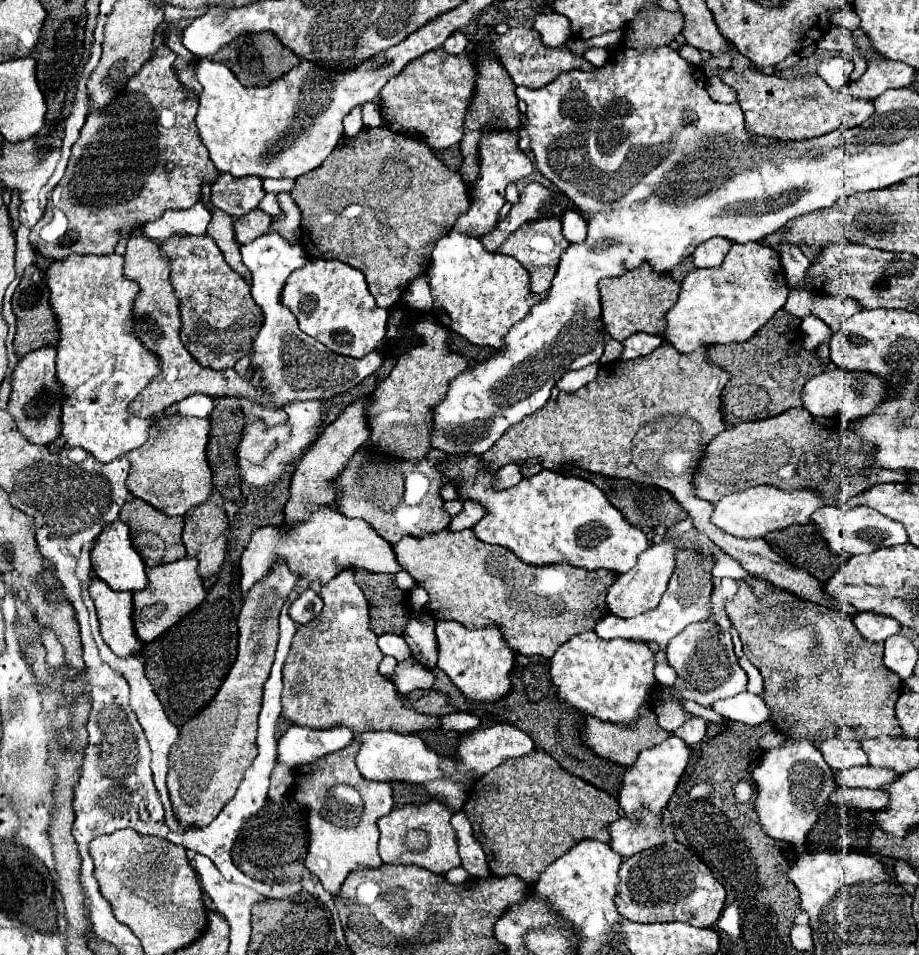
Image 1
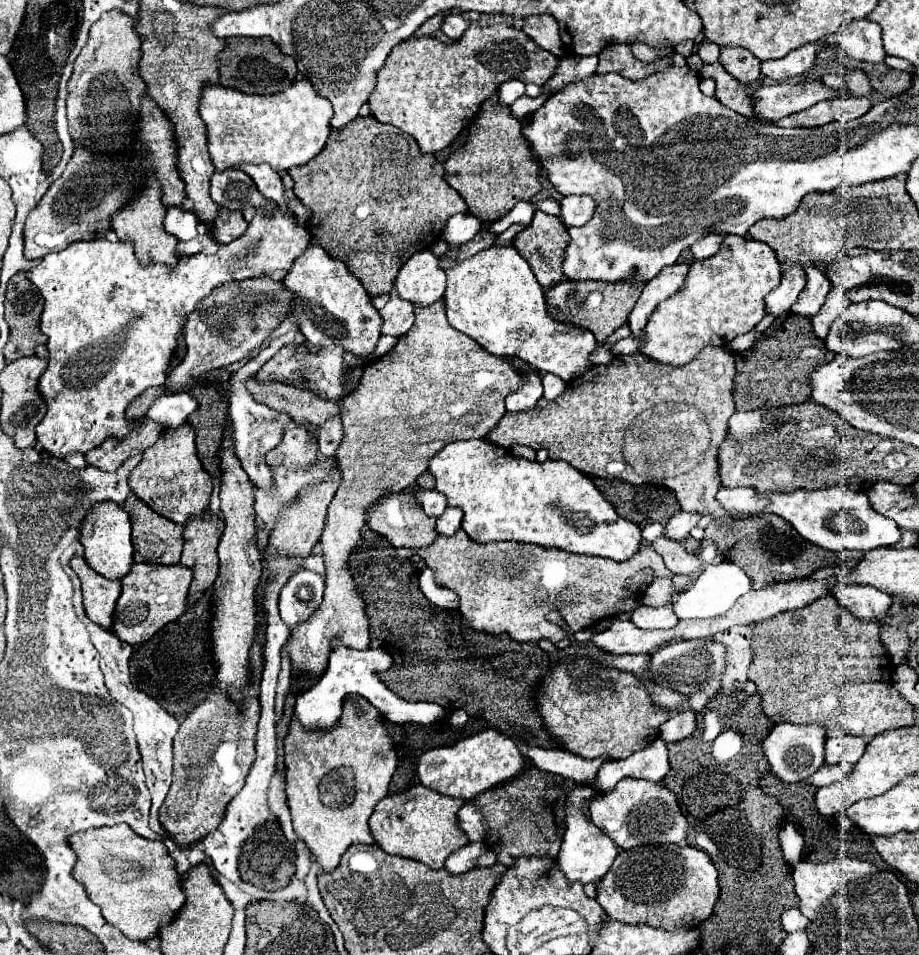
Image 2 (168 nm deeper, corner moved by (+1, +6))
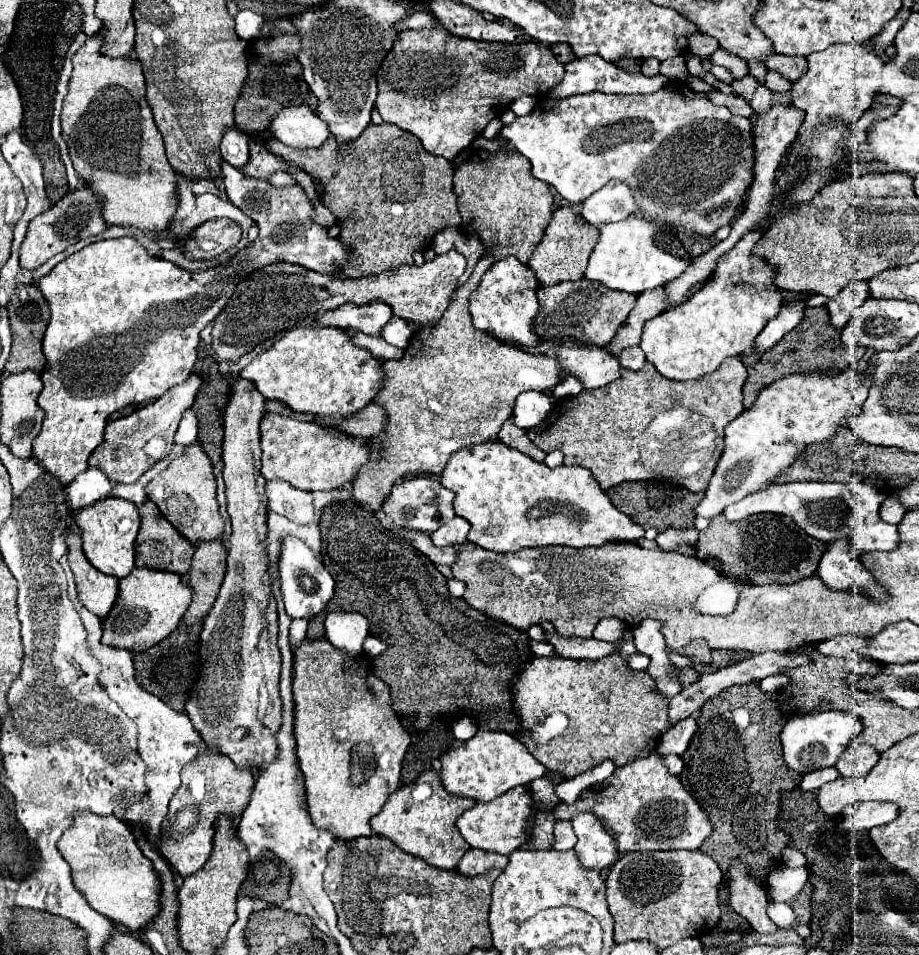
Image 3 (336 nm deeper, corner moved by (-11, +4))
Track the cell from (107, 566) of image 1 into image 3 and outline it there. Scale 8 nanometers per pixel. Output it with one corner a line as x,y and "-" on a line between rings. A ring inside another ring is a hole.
105,498
75,514
75,524
81,528
81,542
87,560
103,574
125,578
135,566
135,542
139,531
137,506
123,498

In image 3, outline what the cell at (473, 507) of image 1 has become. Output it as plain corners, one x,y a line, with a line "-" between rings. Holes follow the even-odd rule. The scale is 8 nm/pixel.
455,516
447,524
439,526
439,530
435,530
431,534
431,540
439,548
443,548
443,546
459,546
459,544
463,544
467,540
467,532
469,532
469,522

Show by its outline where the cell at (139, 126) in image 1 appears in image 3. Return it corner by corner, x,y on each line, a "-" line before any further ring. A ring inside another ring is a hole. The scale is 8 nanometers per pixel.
85,184
81,190
69,192
65,198
61,198
55,206
51,206
47,212
35,216
27,228
27,236
19,248
19,266
25,270
35,270
41,264
45,264
51,256
63,252
73,242
95,236
107,228
105,220
101,218
99,198
93,194
93,190

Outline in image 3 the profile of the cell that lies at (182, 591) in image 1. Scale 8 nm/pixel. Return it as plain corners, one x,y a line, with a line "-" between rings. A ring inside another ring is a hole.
133,568
129,576
119,580
117,602
101,620
101,644
123,648
129,652
145,652
177,628
179,620
191,604
191,598
191,588
181,582
181,576
151,568

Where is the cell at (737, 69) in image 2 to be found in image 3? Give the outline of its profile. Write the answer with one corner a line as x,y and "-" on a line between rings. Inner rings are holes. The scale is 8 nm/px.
759,84
757,92
755,92
753,98
749,100
749,106
753,108
751,122
755,122
755,120
757,120
757,114
759,114
759,112
765,112
765,110
771,106
771,92
769,92
763,84

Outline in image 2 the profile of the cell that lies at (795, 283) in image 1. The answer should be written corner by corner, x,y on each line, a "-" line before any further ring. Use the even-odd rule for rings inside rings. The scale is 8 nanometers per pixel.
799,264
791,266
781,276
779,286
767,294
767,298
765,298
767,312
771,312
773,316
783,316
785,312
789,312
793,302
805,288
805,284
807,284
807,274
805,274
803,266
799,266

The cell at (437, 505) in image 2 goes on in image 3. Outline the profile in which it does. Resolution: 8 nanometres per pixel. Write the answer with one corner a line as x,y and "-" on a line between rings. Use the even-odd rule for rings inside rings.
419,476
419,478
411,478
411,480
403,480
403,482
397,482
387,500
383,502
381,510
387,514
387,518
391,518
391,522
397,526
397,528
407,528
407,530
421,530
421,532
435,532
441,524
449,522
455,512
453,512
453,500
455,500
455,494
447,488
443,488
439,484
439,480
435,478
425,478
425,476

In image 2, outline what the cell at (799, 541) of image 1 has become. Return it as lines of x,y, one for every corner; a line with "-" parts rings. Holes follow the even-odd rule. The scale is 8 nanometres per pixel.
763,514
759,518
735,518
731,522
731,530
723,530
717,522
711,522
705,528
705,538
713,540
727,560
745,570
753,582
753,588
763,588
773,582
787,582
793,578
809,578
819,568
827,566
839,564
853,568
863,556
861,552
827,552
801,538
785,518
775,514

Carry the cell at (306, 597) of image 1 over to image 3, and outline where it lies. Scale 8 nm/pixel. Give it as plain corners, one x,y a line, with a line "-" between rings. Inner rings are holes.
283,536
277,570
279,570
283,604
291,618
313,618
327,606
329,598
333,596
335,582
331,574
323,568
323,562
313,554
313,550
295,536

